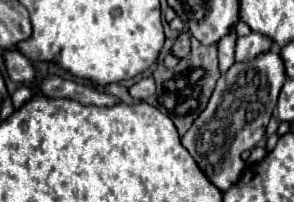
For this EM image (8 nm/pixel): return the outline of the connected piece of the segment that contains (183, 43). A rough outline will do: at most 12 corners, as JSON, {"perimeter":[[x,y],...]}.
{"perimeter":[[181,32],[171,54],[185,58],[189,54],[189,32]]}

